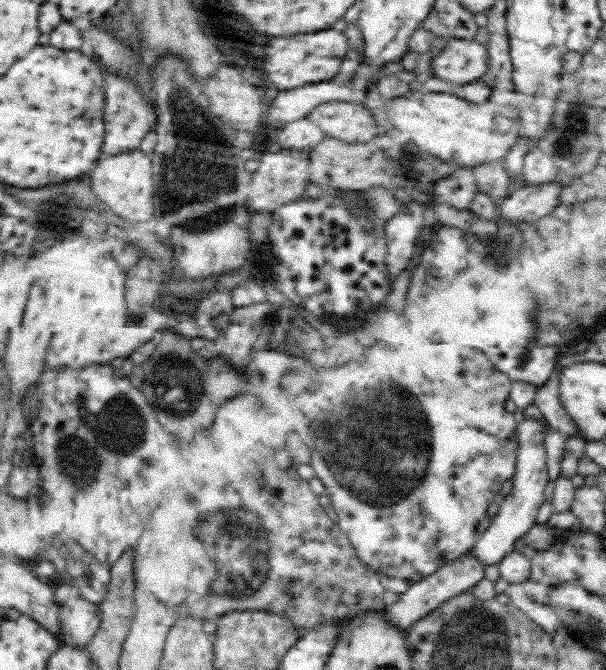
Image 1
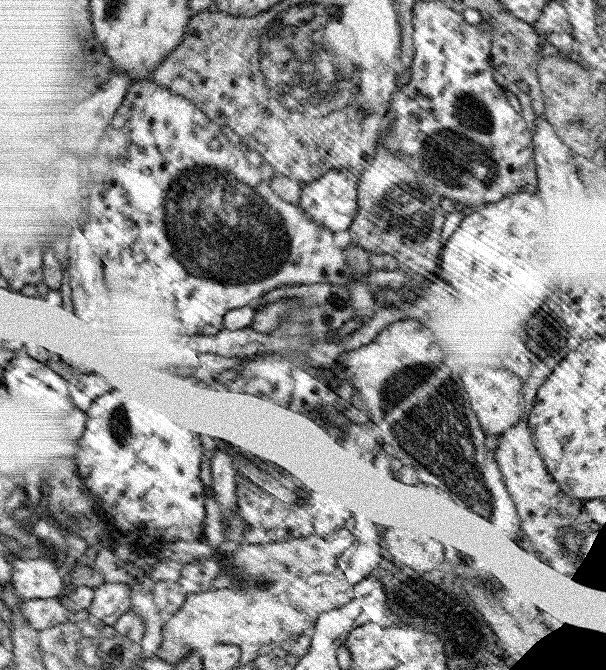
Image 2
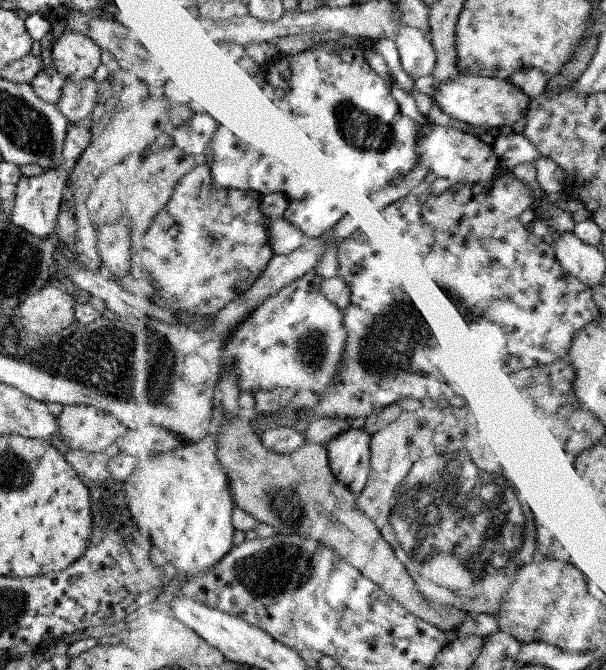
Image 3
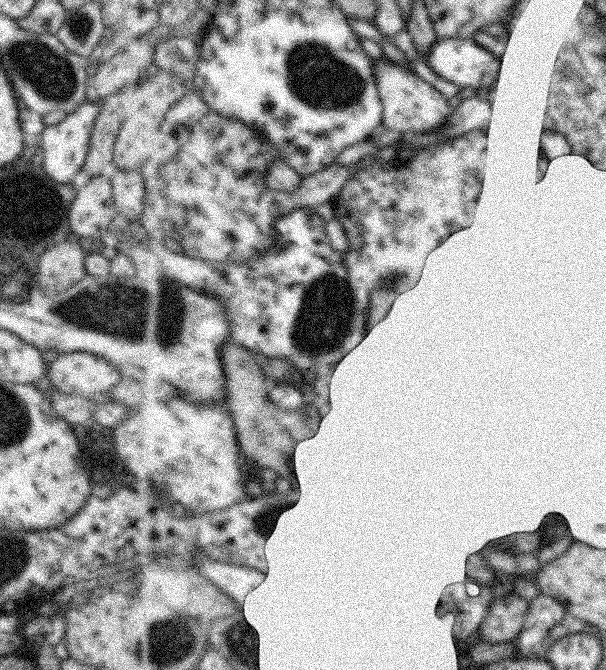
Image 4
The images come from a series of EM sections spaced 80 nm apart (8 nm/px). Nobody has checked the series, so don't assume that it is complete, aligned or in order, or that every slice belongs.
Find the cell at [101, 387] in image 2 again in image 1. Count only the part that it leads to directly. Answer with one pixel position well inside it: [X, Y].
[547, 403]

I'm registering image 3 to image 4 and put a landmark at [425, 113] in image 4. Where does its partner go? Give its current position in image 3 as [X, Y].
[456, 154]

